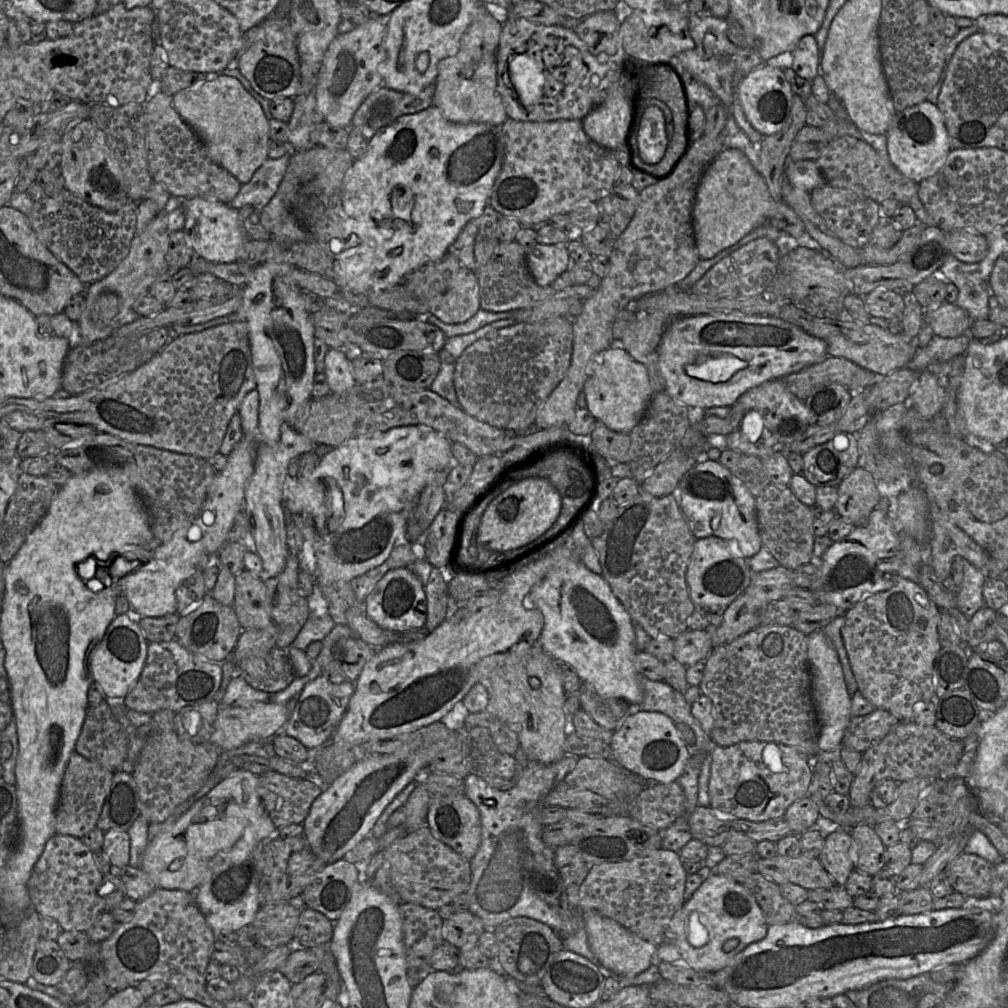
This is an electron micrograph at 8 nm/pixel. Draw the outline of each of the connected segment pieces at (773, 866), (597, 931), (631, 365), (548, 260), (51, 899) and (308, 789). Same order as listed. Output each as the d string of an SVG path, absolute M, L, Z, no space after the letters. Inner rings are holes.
M803 854L797 857L776 855L768 859L758 858L757 871L778 885L793 883L807 890L835 886L819 859Z
M595 911L584 912L584 924L588 935L589 946L600 965L611 973L632 978L647 970L652 964L658 965L657 946L632 933L616 921L604 917Z
M607 348L590 362L588 377L583 391L586 408L609 429L619 433L630 433L643 417L654 395L647 368L636 361L624 348Z
M537 243L527 253L529 273L540 286L550 286L571 265L567 244Z
M55 834L46 842L27 882L31 905L41 917L56 921L63 931L86 932L104 911L104 898L98 894L103 876L93 852L80 838Z
M271 770L259 777L260 798L277 829L302 824L314 800L325 790L315 784L317 776L298 779Z

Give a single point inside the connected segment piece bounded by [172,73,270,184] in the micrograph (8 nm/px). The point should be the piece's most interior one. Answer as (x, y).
(232, 125)

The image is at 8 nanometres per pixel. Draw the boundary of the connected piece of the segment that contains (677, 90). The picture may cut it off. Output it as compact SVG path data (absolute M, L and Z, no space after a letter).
M661 63L654 71L653 78L647 84L645 91L642 95L642 100L639 106L638 113L642 114L642 112L651 105L656 105L660 107L662 112L665 112L667 115L667 109L670 114L670 123L673 125L673 136L670 140L670 145L663 157L663 159L654 165L649 165L643 162L640 159L639 154L634 151L634 158L636 164L646 170L652 171L657 174L665 173L671 170L673 164L676 159L679 157L681 152L683 151L687 140L688 140L688 129L687 129L687 106L684 97L684 93L681 87L681 82L678 78L677 73L674 68L669 63Z

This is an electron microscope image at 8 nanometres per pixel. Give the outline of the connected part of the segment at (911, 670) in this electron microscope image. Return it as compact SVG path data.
M892 575L894 585L885 591L865 596L845 612L842 638L858 690L875 708L885 710L900 722L912 721L914 706L935 698L933 683L934 659L942 648L937 625L941 610L916 582Z

